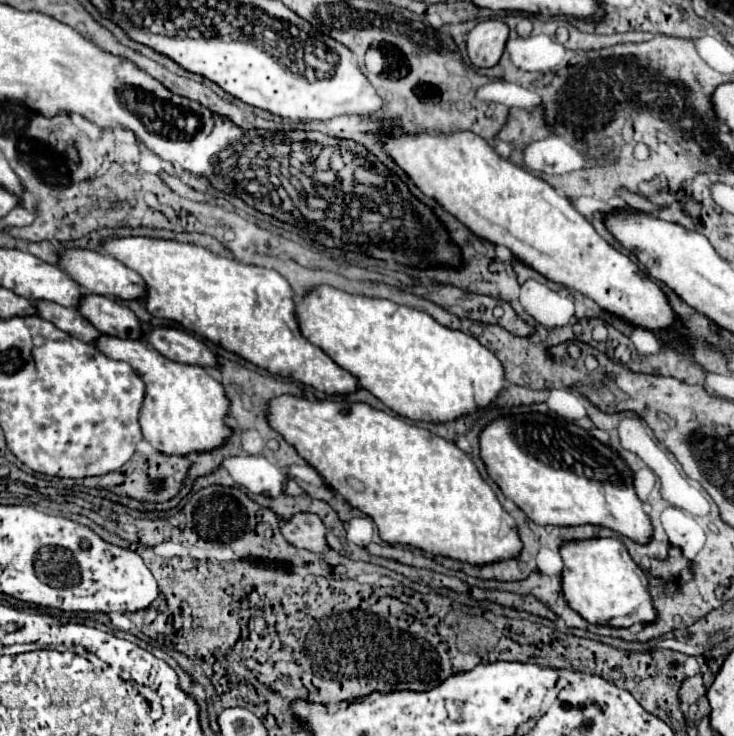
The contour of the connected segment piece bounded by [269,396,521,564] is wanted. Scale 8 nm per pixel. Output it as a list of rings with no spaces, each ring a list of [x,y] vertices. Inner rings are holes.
[[[277,396],[277,400],[269,400],[269,426],[321,474],[333,492],[341,494],[345,502],[373,518],[381,540],[415,546],[473,564],[519,556],[521,540],[515,530],[515,520],[501,508],[497,496],[481,478],[471,458],[453,442],[427,428],[409,424],[403,418],[397,418],[393,411],[383,412],[365,402],[313,402],[299,396]]]

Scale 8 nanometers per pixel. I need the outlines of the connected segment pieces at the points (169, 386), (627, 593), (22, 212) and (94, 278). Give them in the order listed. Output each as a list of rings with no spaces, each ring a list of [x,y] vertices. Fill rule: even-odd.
[[[101,334],[93,346],[113,360],[127,362],[145,382],[145,400],[139,424],[143,438],[155,450],[185,456],[187,452],[213,450],[231,436],[231,428],[223,424],[223,418],[229,412],[229,400],[225,398],[221,382],[215,380],[203,366],[173,362],[143,340],[121,340],[117,336]]]
[[[593,538],[593,540],[573,540],[573,544],[563,544],[559,548],[563,570],[561,570],[561,586],[567,604],[581,614],[591,624],[605,626],[631,626],[633,622],[653,622],[657,618],[653,600],[649,596],[649,580],[645,572],[631,560],[625,544],[617,538]]]
[[[17,206],[1,222],[5,226],[29,226],[29,224],[33,224],[35,218],[37,218],[37,212],[35,210],[27,210],[23,206]]]
[[[85,248],[61,250],[59,268],[65,270],[69,276],[73,276],[73,280],[77,280],[77,284],[81,284],[81,288],[85,288],[85,292],[89,294],[103,294],[103,296],[113,296],[121,300],[141,300],[145,296],[143,278],[131,268],[127,268],[125,264],[121,264],[119,260],[115,260],[113,256],[103,252],[93,252]]]

